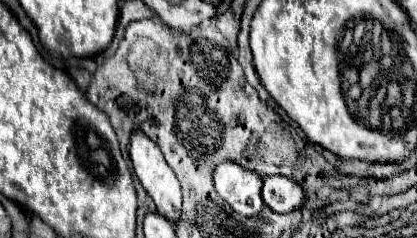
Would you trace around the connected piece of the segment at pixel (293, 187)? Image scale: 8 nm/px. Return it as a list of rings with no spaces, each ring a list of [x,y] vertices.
[[[274,175],[274,177],[264,179],[262,199],[276,213],[290,213],[290,211],[302,209],[306,201],[306,191],[302,183],[290,177]]]

